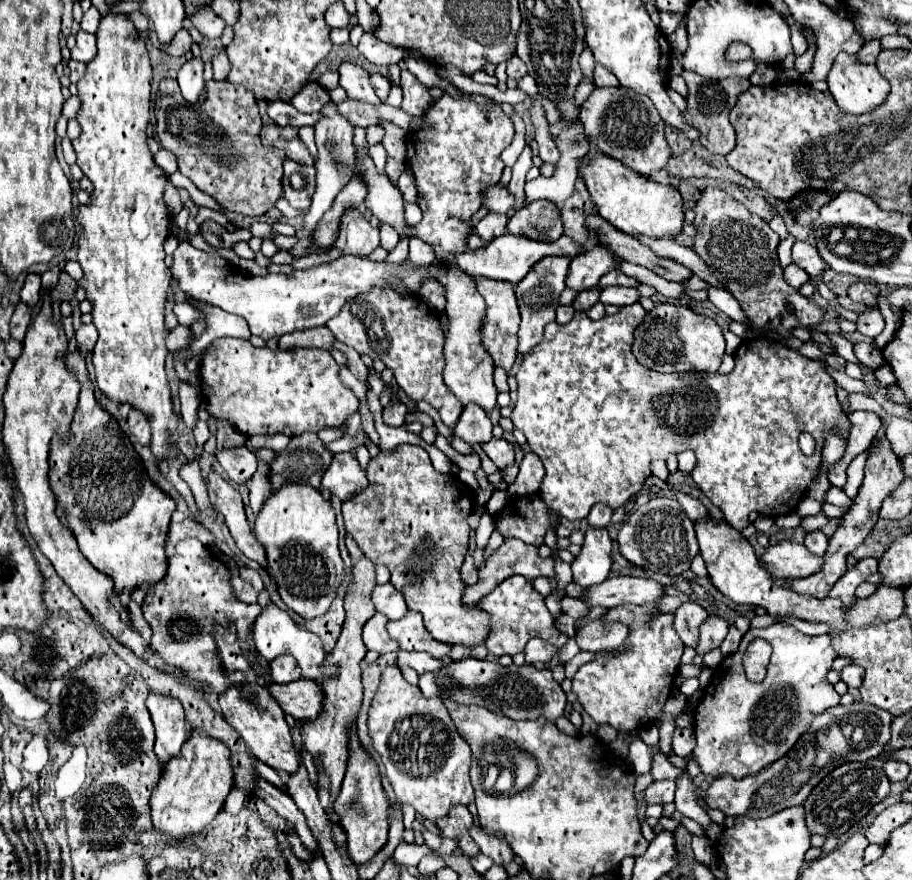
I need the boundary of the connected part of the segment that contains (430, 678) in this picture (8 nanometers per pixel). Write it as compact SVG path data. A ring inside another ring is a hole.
M424 673L420 675L420 691L424 693L424 697L444 697L442 693L438 693L438 683L436 683L436 673Z

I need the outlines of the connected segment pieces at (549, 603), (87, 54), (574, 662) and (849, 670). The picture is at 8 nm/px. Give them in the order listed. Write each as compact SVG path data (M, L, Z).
M564 591L550 593L550 595L546 597L546 607L548 607L548 611L552 613L552 617L554 617L554 619L562 613L562 609L560 609L560 599L562 599L562 597L564 597Z
M78 31L76 45L72 49L72 59L88 63L94 55L96 55L96 37L86 31Z
M601 651L598 653L592 652L579 652L575 655L566 665L565 665L565 676L569 679L572 679L578 669L585 663L595 659L597 655L608 655L608 652Z
M848 665L840 671L840 679L848 685L848 687L860 687L862 685L862 675L864 671L858 665Z

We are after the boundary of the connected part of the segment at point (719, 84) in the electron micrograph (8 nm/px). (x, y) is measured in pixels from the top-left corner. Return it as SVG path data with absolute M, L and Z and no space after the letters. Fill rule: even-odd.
M682 71L682 77L688 85L688 111L684 113L686 121L694 127L700 129L700 143L710 151L710 153L720 153L720 155L728 155L734 149L734 129L728 121L728 113L730 109L736 105L738 95L744 93L752 83L748 79L740 79L740 77L728 77L724 81L712 81L706 77L700 77L692 71Z

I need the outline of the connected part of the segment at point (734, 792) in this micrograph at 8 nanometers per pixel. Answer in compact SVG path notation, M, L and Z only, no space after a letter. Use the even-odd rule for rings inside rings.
M852 703L850 707L830 707L822 715L812 719L812 725L796 741L796 745L778 761L762 769L758 775L750 775L744 779L734 779L732 775L724 775L710 783L708 795L704 797L712 809L720 809L726 815L748 815L752 819L770 817L782 809L802 805L802 801L810 795L810 791L826 777L832 769L850 763L850 761L868 761L878 757L886 745L890 743L890 713L866 705L866 703ZM832 725L842 725L842 743L832 743L828 737Z

